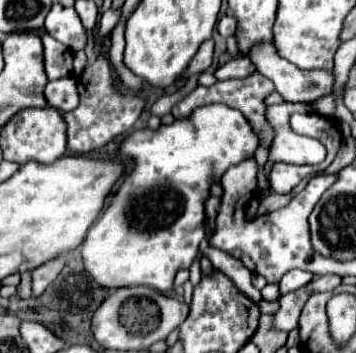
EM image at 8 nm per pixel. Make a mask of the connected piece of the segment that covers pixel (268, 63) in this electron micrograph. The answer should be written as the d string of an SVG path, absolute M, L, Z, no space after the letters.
M262 43L260 47L254 47L248 57L256 65L256 69L274 83L276 91L286 101L290 101L290 103L312 103L318 97L332 93L332 87L334 87L334 71L324 71L324 69L298 69L296 65L292 65L284 57L278 57L278 51L274 51L274 43Z

